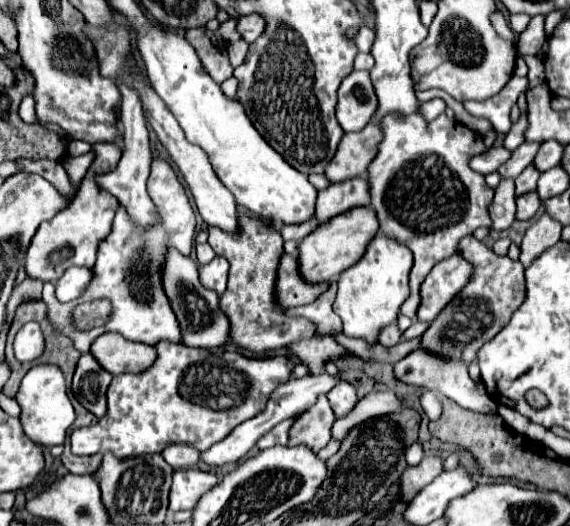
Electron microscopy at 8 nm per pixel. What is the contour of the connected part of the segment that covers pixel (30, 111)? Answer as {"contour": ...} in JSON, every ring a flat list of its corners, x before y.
{"contour":[[31,96,23,98,21,108,19,108,19,114,21,114,21,118,23,118,27,124,41,124,41,122,37,122,37,114,35,114,35,102,33,102,33,98,31,98]]}

